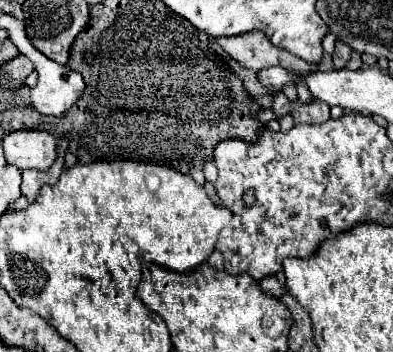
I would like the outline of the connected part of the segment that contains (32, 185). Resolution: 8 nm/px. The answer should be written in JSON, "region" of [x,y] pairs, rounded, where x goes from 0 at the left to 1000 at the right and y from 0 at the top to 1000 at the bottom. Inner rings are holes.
{"region":[[[158,389],[148,401],[148,452],[137,457],[137,474],[127,474],[127,486],[56,486],[56,548],[71,560],[71,571],[87,571],[102,531],[107,526],[137,526],[148,520],[148,503],[163,480],[163,446],[173,435],[173,418],[168,418],[168,395]]]}

